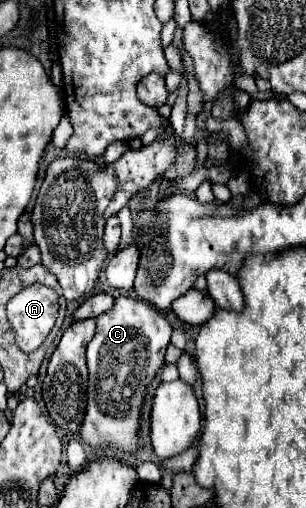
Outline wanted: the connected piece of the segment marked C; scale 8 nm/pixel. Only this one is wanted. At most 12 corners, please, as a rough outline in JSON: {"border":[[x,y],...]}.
{"border":[[117,296],[87,346],[93,448],[137,452],[143,396],[173,328]]}

